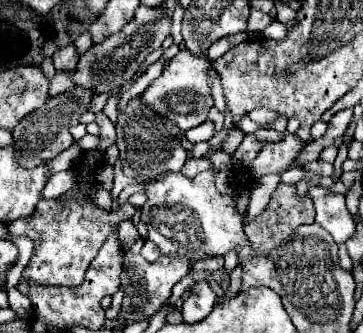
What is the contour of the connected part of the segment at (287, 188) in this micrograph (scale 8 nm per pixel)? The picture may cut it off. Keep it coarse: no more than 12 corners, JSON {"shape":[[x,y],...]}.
{"shape":[[278,184],[266,210],[248,218],[244,232],[254,250],[272,246],[314,222],[308,194]]}

